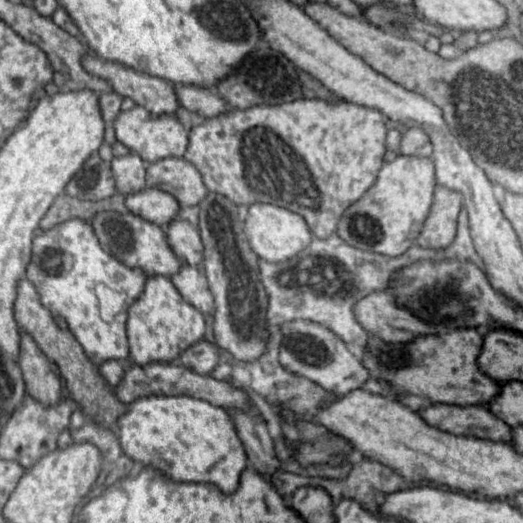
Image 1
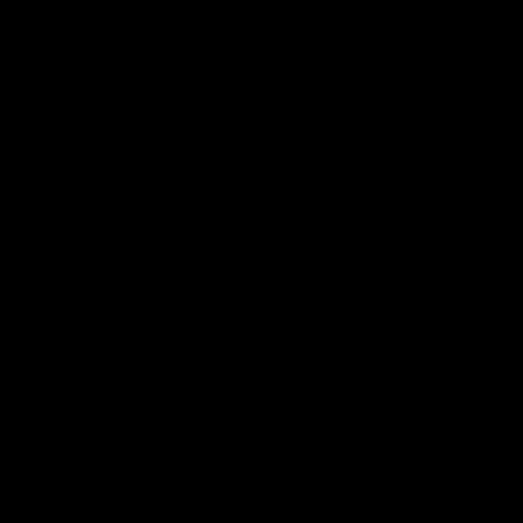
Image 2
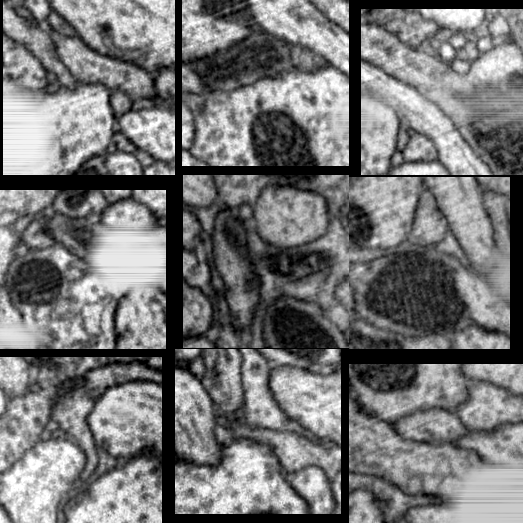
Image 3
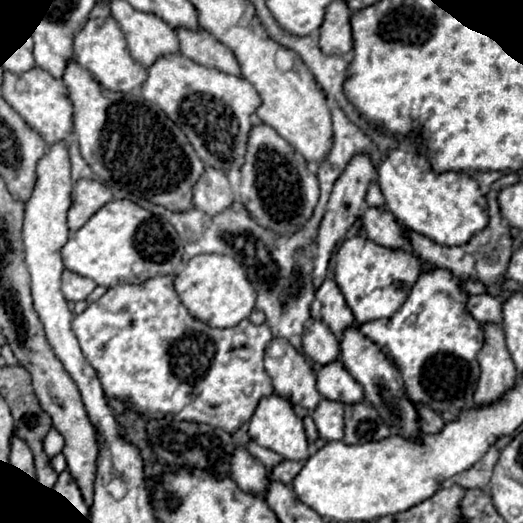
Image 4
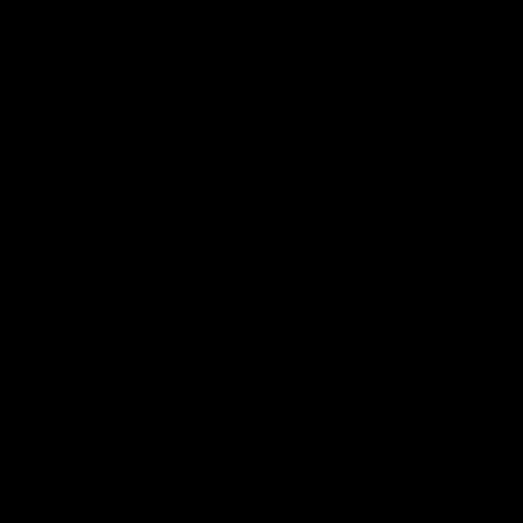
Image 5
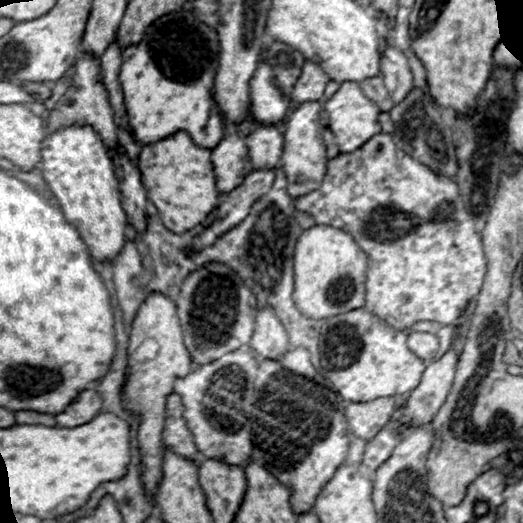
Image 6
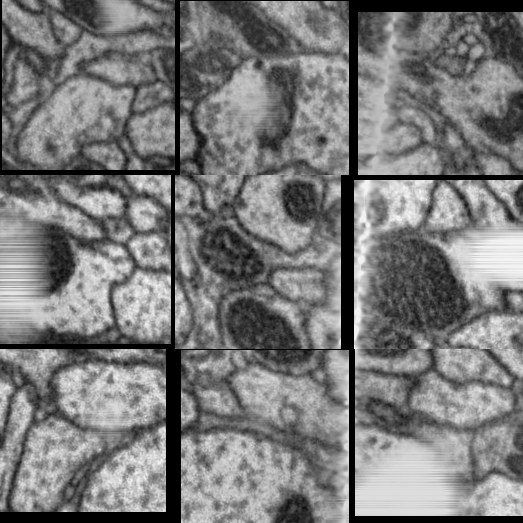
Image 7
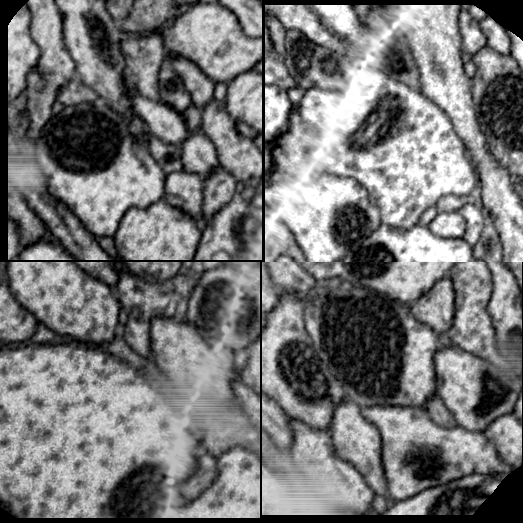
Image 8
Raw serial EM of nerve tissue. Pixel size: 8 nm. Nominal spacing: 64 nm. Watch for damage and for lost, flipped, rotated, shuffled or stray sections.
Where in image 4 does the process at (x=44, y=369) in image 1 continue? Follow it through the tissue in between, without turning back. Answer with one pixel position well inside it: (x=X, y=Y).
(x=518, y=313)

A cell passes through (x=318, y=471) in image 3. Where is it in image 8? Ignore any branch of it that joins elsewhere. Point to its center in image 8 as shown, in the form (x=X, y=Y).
(x=202, y=479)

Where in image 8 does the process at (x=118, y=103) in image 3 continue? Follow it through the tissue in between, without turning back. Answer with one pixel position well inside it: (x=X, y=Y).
(x=272, y=70)

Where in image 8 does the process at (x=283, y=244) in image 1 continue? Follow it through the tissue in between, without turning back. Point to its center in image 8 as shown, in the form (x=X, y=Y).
(x=329, y=216)

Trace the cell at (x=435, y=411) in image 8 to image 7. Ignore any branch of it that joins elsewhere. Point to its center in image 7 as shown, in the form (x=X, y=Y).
(x=516, y=302)

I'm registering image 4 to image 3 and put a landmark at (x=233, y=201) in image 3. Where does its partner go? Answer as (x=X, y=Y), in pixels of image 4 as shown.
(x=260, y=330)

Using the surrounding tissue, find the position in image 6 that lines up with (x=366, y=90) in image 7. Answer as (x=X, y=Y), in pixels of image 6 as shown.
(x=471, y=282)

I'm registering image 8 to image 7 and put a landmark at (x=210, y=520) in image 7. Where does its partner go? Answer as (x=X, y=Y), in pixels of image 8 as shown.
(x=68, y=438)

